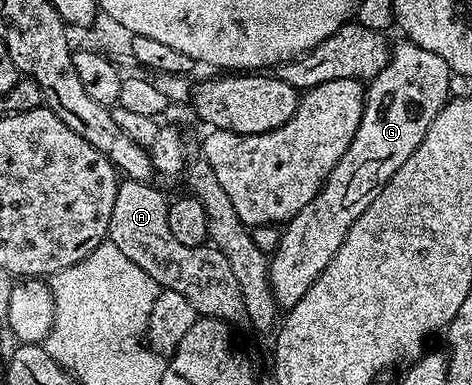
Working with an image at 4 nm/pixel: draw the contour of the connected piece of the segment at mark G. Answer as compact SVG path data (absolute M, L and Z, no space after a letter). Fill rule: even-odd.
M404 40L402 44L396 44L392 48L391 58L385 71L371 78L366 86L361 123L357 127L357 135L353 135L353 143L349 143L345 155L341 155L337 167L333 167L321 191L317 191L317 195L313 195L313 199L309 199L309 203L305 203L305 207L297 211L295 218L286 222L281 243L275 252L270 254L269 279L275 302L279 304L280 310L292 309L301 299L301 295L305 295L305 291L313 287L321 271L329 267L333 255L337 255L341 243L345 243L345 235L349 227L353 227L353 223L361 219L369 203L373 203L373 199L377 199L377 195L387 186L389 179L397 175L401 163L405 163L405 159L409 159L409 155L417 151L421 139L425 139L429 131L429 123L437 119L441 107L446 105L452 96L453 74L445 59L441 59L441 55L433 55L433 51L425 51L417 47L409 40Z

